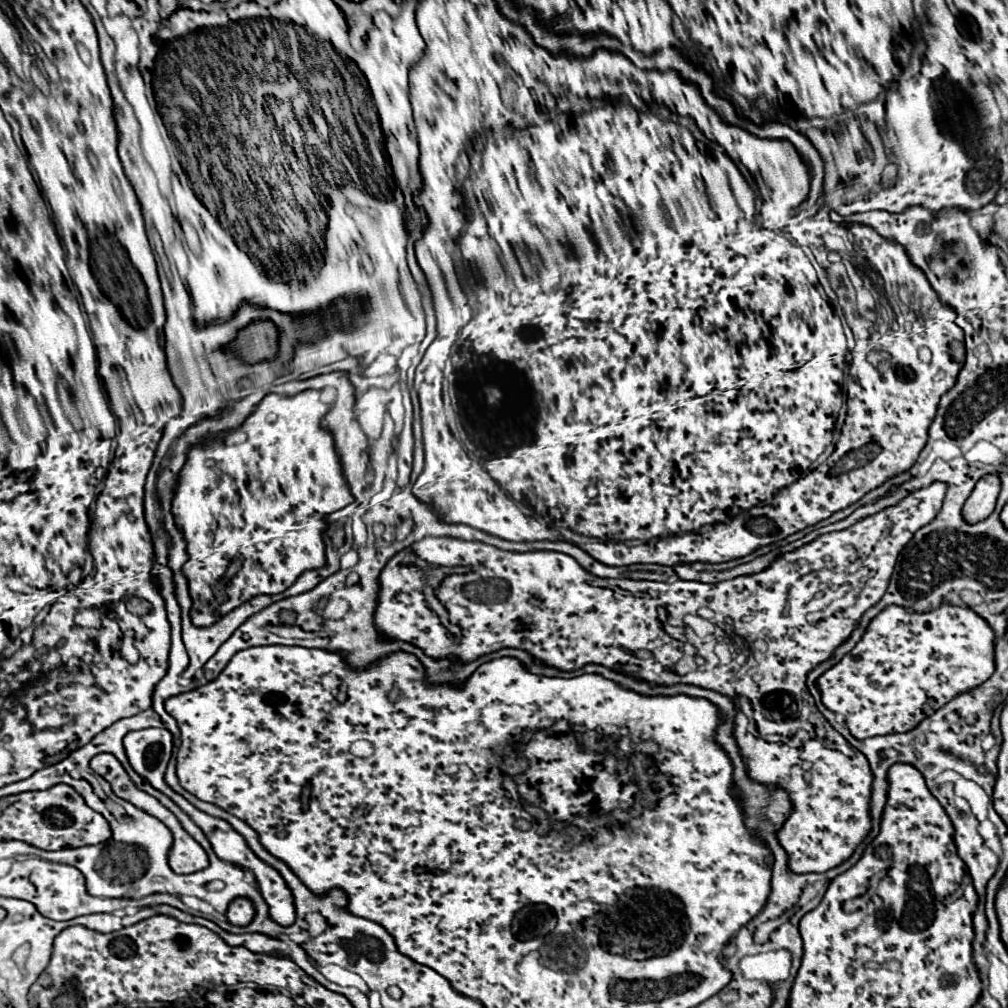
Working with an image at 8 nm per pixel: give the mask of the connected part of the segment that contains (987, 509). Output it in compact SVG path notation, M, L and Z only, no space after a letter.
M996 475L982 477L974 487L972 495L968 497L968 501L964 503L964 509L962 509L964 521L966 523L984 521L994 511L998 493L1000 493L1000 479Z

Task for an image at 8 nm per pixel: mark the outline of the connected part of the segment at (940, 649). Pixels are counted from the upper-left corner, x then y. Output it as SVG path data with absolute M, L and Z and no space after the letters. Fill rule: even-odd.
M942 605L936 611L916 615L902 607L886 607L868 627L860 643L844 659L818 679L822 703L844 715L848 731L856 739L906 733L924 717L938 711L952 697L982 685L994 673L994 633L990 625L966 607Z

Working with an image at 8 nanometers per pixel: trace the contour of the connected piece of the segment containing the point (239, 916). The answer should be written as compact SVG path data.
M238 897L238 899L234 899L234 901L230 903L230 907L228 907L228 911L226 911L226 917L228 917L228 921L230 921L232 925L246 927L246 925L252 921L252 917L254 917L254 907L252 907L252 903L250 903L248 899Z

